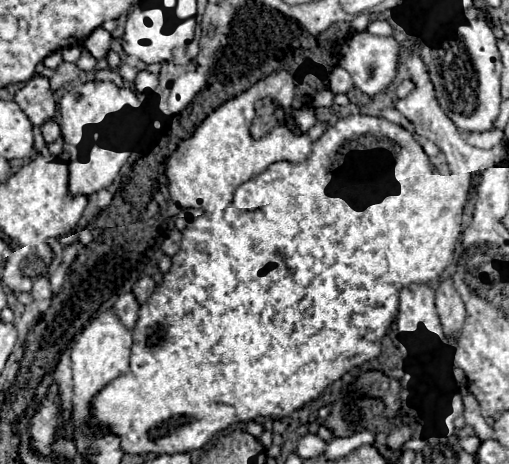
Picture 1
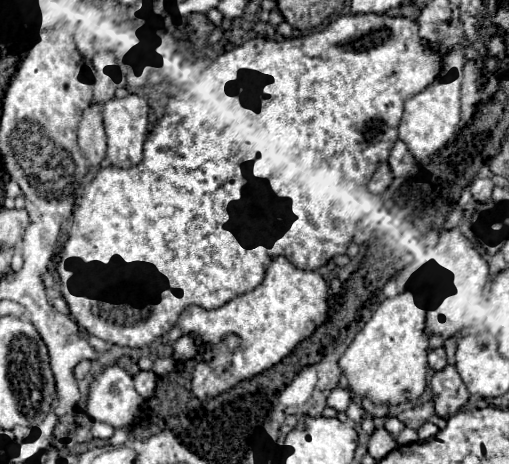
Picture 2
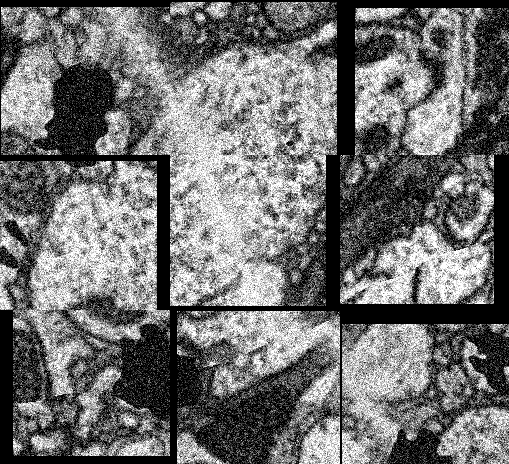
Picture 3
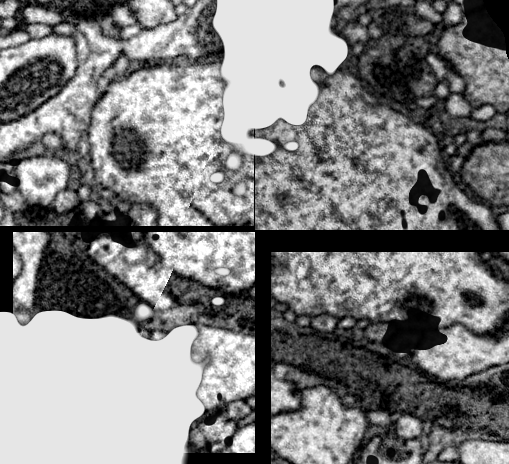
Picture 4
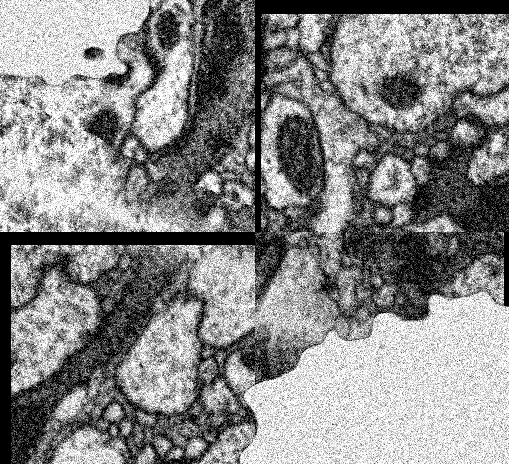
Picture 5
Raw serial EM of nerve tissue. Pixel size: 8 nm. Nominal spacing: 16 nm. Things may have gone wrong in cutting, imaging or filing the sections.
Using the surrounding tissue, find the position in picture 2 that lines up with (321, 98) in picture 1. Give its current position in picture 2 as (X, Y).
(165, 366)

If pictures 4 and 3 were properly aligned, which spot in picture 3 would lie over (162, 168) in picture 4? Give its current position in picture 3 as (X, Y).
(126, 297)

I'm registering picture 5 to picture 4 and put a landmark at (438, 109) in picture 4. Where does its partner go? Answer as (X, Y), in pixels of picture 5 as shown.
(464, 239)

